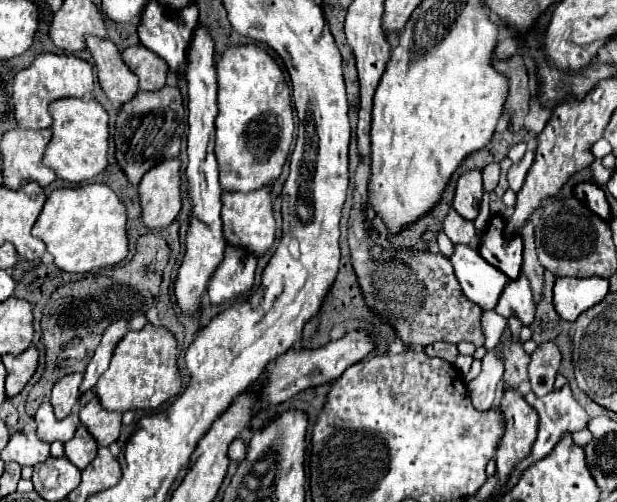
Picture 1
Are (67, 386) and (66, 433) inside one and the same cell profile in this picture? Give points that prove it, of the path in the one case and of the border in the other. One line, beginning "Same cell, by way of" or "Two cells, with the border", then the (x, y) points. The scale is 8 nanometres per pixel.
Two cells, with the border (49, 401), (52, 404), (55, 416), (61, 420), (65, 419), (73, 411), (73, 408), (77, 407)

